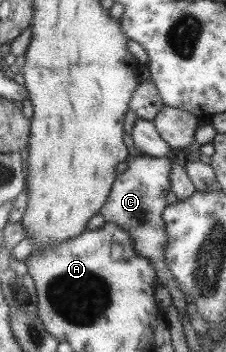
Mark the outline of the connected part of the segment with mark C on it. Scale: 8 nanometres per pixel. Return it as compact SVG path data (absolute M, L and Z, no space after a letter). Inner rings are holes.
M145 155L127 156L126 160L128 161L127 169L114 179L111 191L107 195L103 206L99 208L98 213L103 216L105 222L115 224L123 229L123 232L127 233L134 243L135 254L143 257L151 264L157 281L167 288L169 296L171 296L171 302L178 311L178 318L183 327L185 323L182 320L181 312L186 307L185 296L176 286L171 272L164 263L163 255L167 235L165 235L161 214L163 214L163 209L167 206L165 195L170 190L169 168L172 162L165 156L151 157Z

